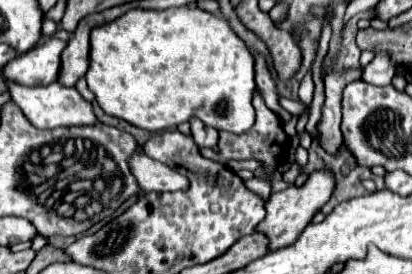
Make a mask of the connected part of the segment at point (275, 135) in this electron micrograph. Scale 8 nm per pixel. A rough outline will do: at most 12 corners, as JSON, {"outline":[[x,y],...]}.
{"outline":[[254,90],[256,124],[246,136],[220,132],[216,156],[258,160],[268,178],[246,180],[262,198],[286,160],[290,138],[260,90]]}

